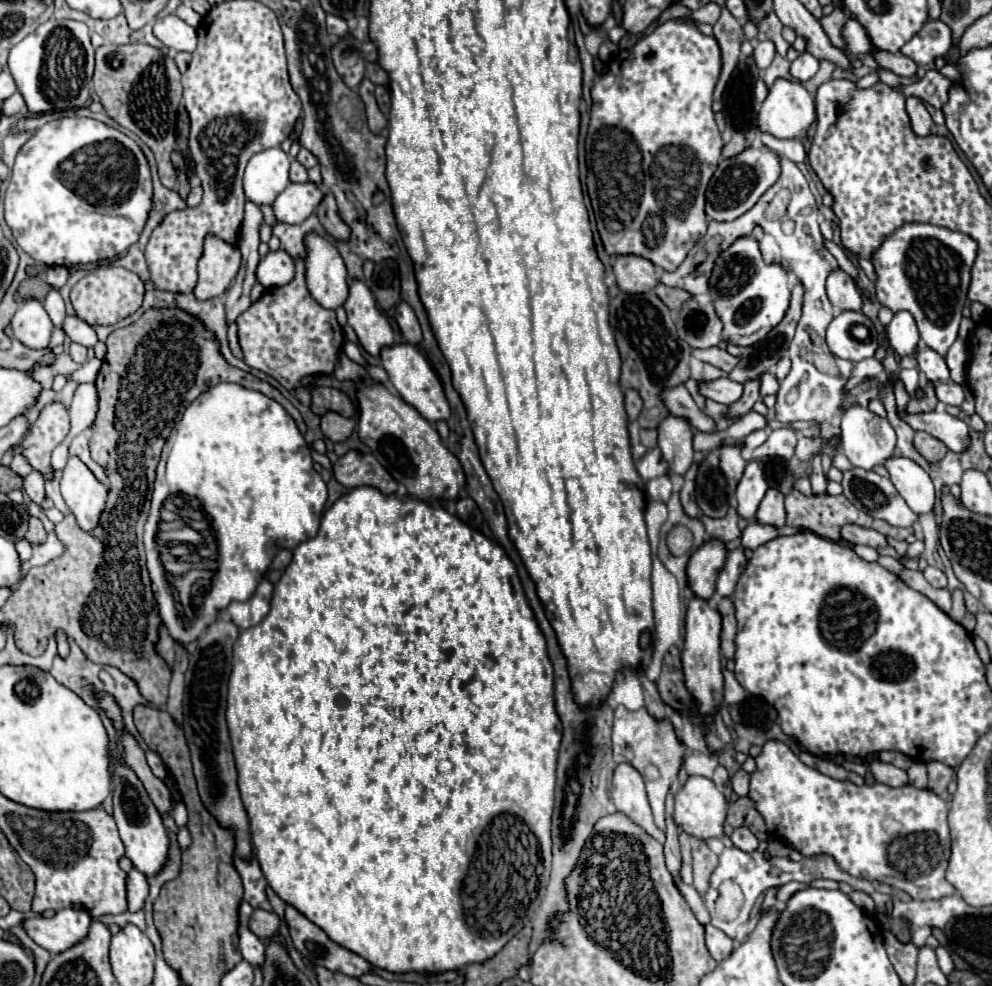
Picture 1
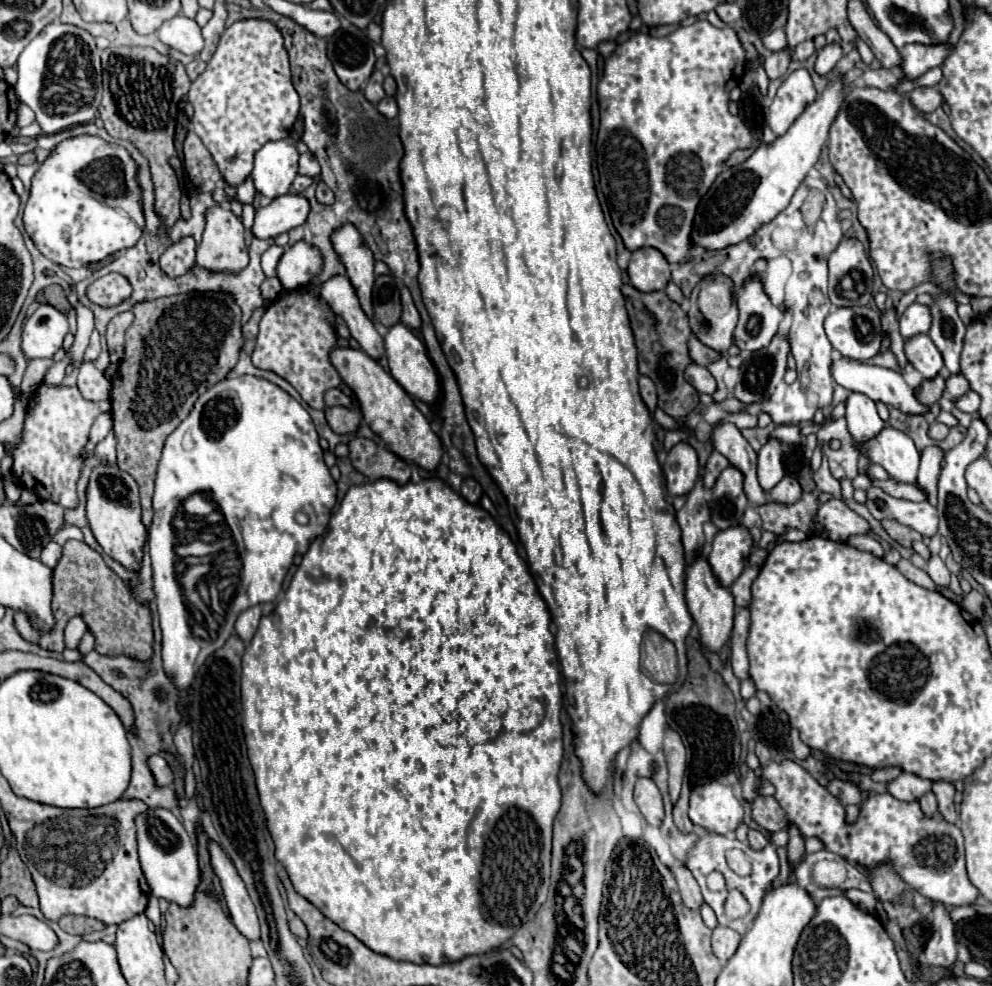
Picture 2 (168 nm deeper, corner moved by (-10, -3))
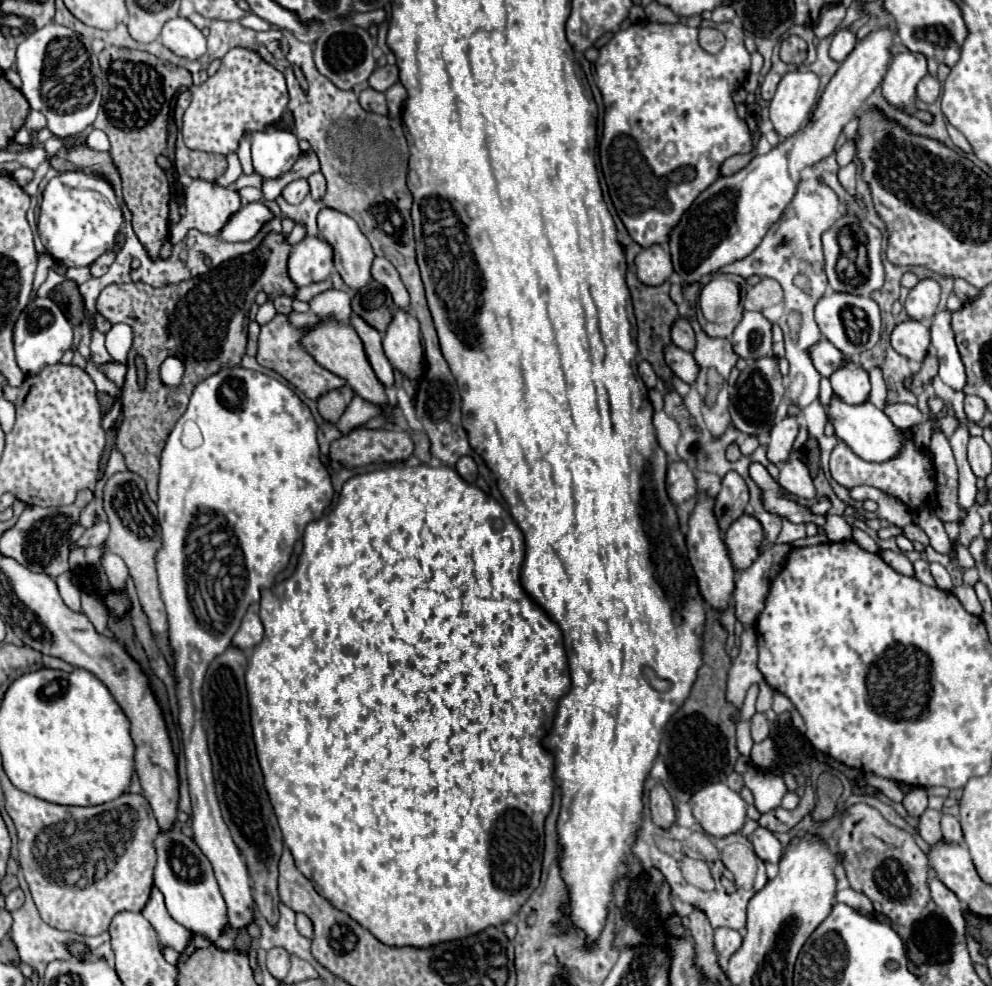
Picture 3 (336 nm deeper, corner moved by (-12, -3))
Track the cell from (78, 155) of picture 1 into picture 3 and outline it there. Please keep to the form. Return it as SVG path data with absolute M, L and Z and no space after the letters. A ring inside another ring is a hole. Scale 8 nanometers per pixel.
M63 172L53 178L41 202L37 232L45 250L65 266L89 266L115 246L115 234L123 224L123 212L111 184L87 172Z

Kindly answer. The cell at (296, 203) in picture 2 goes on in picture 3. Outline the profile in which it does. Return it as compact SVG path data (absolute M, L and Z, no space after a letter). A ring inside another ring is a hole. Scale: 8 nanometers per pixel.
M263 202L245 204L239 208L239 212L235 212L235 216L231 216L231 220L227 220L227 224L219 232L219 238L227 242L251 240L269 218L271 212L267 206L263 206Z

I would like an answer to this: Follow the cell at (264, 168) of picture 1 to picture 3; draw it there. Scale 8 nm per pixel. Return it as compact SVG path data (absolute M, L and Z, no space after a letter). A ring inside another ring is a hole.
M265 128L251 134L253 168L263 178L277 178L291 170L301 156L299 140L289 130Z

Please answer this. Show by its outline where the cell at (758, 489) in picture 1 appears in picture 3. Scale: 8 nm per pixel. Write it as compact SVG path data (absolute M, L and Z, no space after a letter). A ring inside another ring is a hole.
M785 416L781 422L775 424L775 428L771 430L771 442L767 450L767 456L771 462L779 464L789 460L789 452L797 438L797 432L799 432L797 416Z

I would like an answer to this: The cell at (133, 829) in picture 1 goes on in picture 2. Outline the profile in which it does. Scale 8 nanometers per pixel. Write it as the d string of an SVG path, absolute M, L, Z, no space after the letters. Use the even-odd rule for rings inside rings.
M149 808L135 818L137 826L137 846L139 862L151 894L165 898L167 902L177 902L179 906L189 906L193 902L193 892L199 884L199 864L197 852L191 846L191 838L183 824L165 808Z

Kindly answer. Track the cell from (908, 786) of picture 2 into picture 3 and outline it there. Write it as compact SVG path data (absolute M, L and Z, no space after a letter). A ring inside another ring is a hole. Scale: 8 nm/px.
M923 788L911 790L911 792L905 796L903 806L905 806L905 810L907 810L911 816L919 818L919 816L925 812L925 808L927 808L927 794L925 794L925 790L923 790Z

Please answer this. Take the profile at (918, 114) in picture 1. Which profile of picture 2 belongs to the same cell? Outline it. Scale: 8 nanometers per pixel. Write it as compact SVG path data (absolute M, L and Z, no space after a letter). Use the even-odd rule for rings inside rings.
M915 88L911 94L909 94L913 106L921 112L933 112L941 106L943 102L943 96L939 94L939 90L935 88Z

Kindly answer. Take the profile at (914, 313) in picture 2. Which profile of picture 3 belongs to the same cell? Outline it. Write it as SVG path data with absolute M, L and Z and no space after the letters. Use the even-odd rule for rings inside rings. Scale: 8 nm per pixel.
M927 276L919 280L917 286L909 290L909 296L905 300L905 310L909 318L923 320L923 322L931 320L939 304L939 294L941 294L941 286L935 278Z

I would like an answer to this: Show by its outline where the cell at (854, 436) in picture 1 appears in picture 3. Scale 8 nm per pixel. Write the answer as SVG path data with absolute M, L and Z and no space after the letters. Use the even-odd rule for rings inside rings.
M843 356L839 368L829 376L833 392L847 404L861 404L869 398L869 372L851 356Z

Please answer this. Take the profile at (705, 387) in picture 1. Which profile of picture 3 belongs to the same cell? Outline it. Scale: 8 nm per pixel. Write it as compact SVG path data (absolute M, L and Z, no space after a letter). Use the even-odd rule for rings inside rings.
M669 344L667 352L665 352L665 360L667 360L667 366L673 370L673 374L679 376L683 382L691 384L697 378L699 366L697 366L697 362L695 362L691 352L675 348L673 344Z

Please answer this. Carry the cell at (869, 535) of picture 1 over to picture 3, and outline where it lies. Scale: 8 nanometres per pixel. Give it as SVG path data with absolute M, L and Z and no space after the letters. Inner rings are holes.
M751 464L749 472L751 472L751 478L763 490L763 504L769 512L775 512L795 524L799 524L799 522L815 522L817 526L825 524L825 516L813 516L809 512L809 508L799 506L797 502L791 502L785 496L785 490L769 476L769 472L761 464Z

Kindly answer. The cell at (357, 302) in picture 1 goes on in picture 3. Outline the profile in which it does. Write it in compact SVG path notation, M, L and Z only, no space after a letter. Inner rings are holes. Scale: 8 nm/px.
M321 208L321 212L317 214L317 226L319 226L321 236L335 250L335 268L341 274L343 282L347 286L351 286L353 290L363 288L371 280L371 272L369 270L371 270L371 262L373 262L375 254L373 254L373 248L371 248L369 240L365 238L365 234L359 230L357 222L353 218L349 218L347 214L337 212L333 208Z

